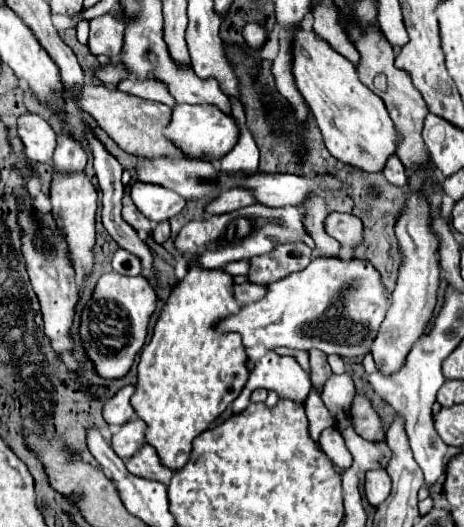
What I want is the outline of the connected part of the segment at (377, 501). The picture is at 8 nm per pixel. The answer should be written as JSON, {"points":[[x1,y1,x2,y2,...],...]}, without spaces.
{"points":[[373,469,367,473,365,479,365,495,369,499,371,505,381,505,391,493,391,479,387,475,387,471,383,469]]}

